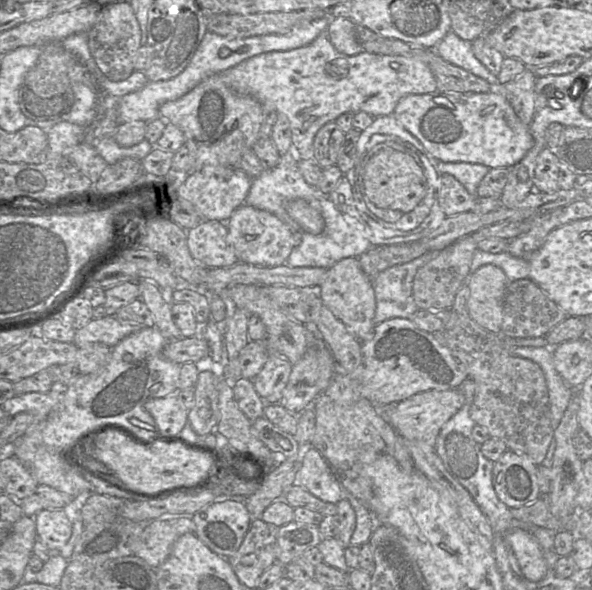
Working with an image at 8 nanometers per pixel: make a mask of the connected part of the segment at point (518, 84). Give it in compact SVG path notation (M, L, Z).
M526 69L505 84L491 85L490 92L504 95L519 119L529 125L534 116L536 79L537 76Z

